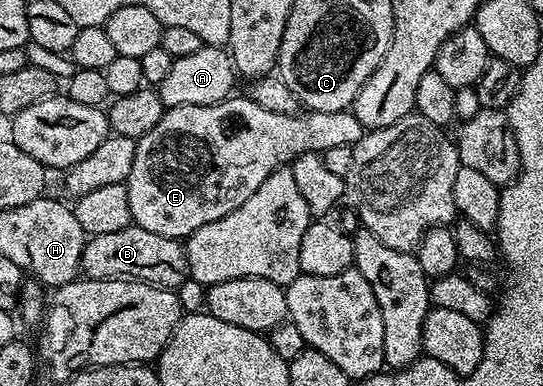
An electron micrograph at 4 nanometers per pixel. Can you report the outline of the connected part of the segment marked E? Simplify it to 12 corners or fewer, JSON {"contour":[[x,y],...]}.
{"contour":[[168,108],[124,182],[184,241],[278,167],[352,147],[352,110]]}

